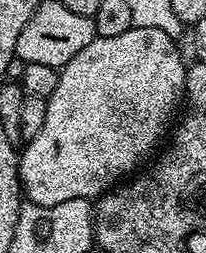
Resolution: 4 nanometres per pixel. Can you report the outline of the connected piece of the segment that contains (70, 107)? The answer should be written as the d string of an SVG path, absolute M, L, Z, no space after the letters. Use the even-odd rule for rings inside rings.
M134 25L123 35L94 37L71 63L59 70L55 95L47 101L47 120L39 135L25 141L25 150L22 148L19 153L17 174L21 176L23 197L28 204L55 207L55 203L67 203L67 199L89 201L102 197L154 156L153 148L162 144L161 136L165 128L167 133L185 96L187 61L181 58L177 44L174 37L159 31L159 27Z

